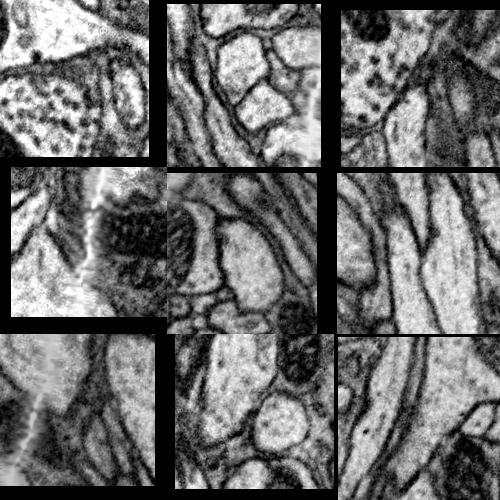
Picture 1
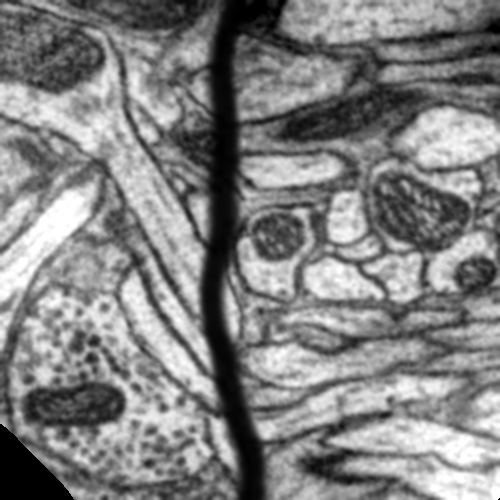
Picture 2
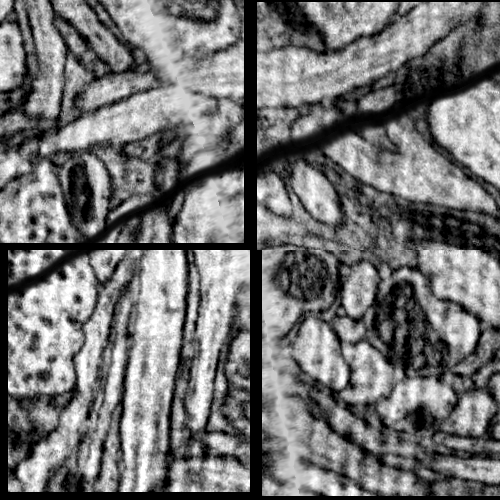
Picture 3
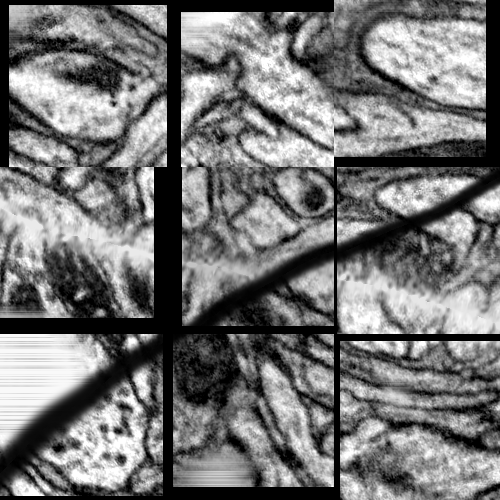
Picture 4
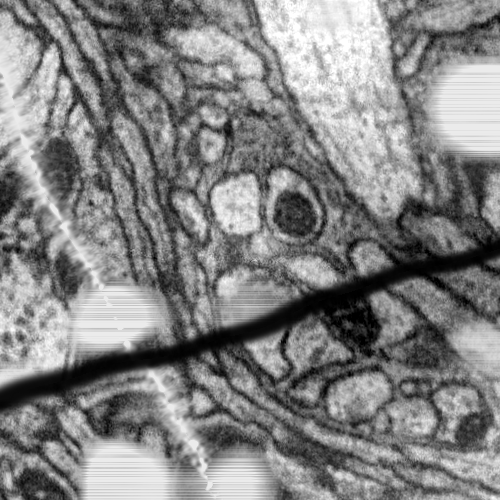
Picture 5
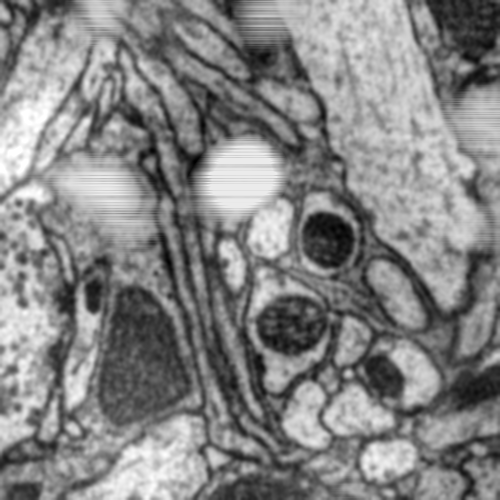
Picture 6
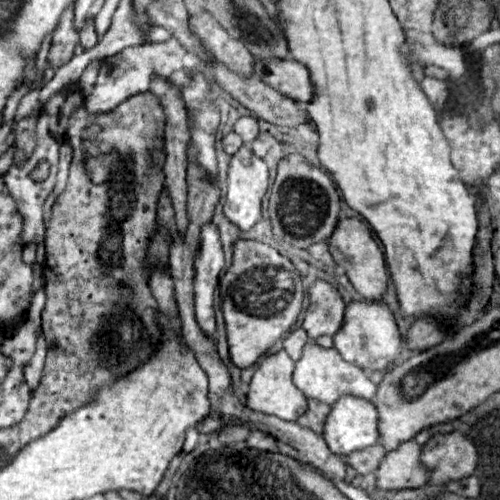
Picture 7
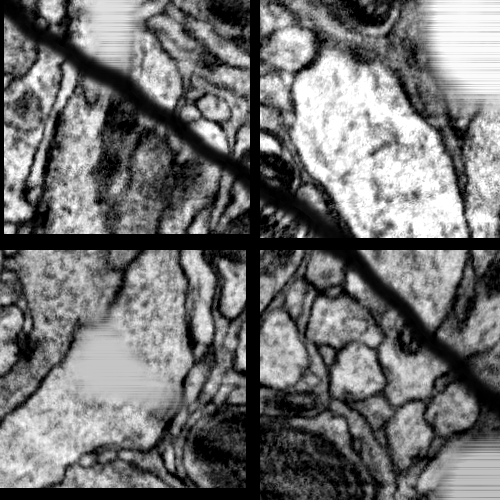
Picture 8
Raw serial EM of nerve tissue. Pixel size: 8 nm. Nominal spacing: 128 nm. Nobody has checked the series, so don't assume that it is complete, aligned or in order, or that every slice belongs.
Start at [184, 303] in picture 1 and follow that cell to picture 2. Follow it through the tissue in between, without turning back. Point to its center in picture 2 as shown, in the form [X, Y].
[486, 220]

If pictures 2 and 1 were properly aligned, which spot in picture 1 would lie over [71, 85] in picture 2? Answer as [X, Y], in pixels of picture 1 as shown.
[478, 365]

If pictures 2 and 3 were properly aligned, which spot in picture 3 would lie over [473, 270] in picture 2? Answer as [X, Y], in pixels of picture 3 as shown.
[423, 410]

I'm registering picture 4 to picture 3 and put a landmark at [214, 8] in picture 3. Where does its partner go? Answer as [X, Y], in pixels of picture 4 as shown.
[117, 72]

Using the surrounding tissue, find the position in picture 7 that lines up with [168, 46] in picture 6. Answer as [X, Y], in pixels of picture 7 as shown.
[148, 11]

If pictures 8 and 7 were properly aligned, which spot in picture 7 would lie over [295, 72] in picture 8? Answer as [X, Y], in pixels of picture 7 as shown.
[326, 109]

